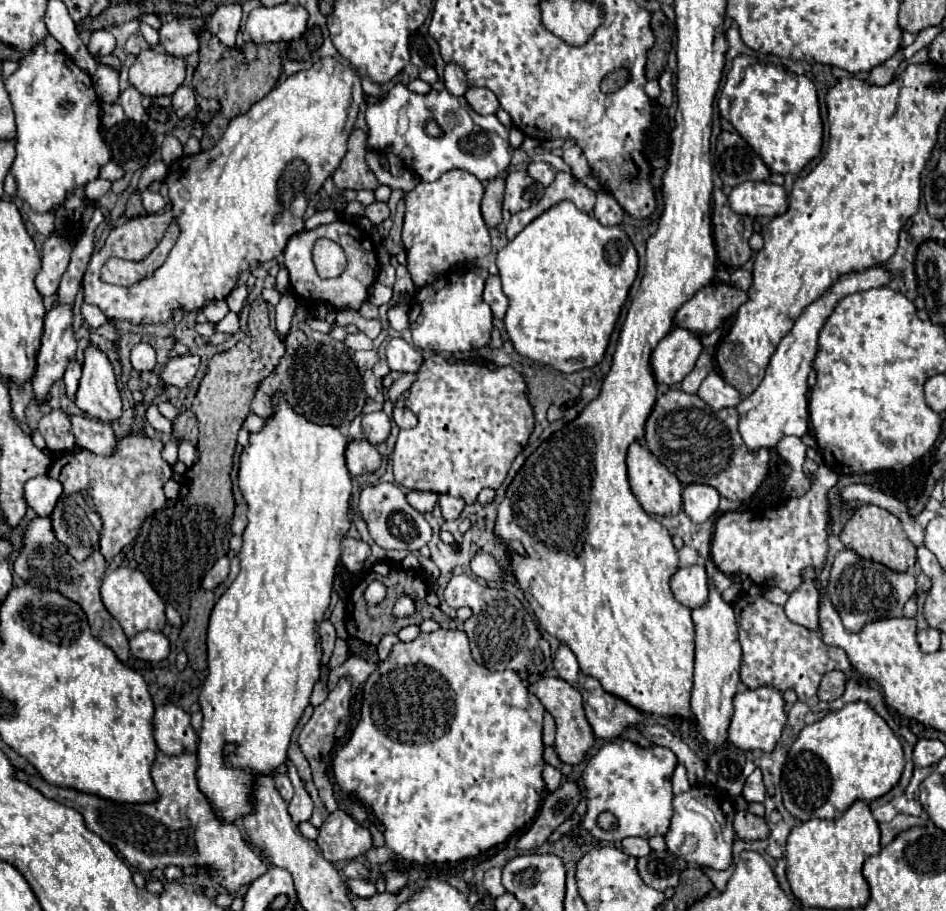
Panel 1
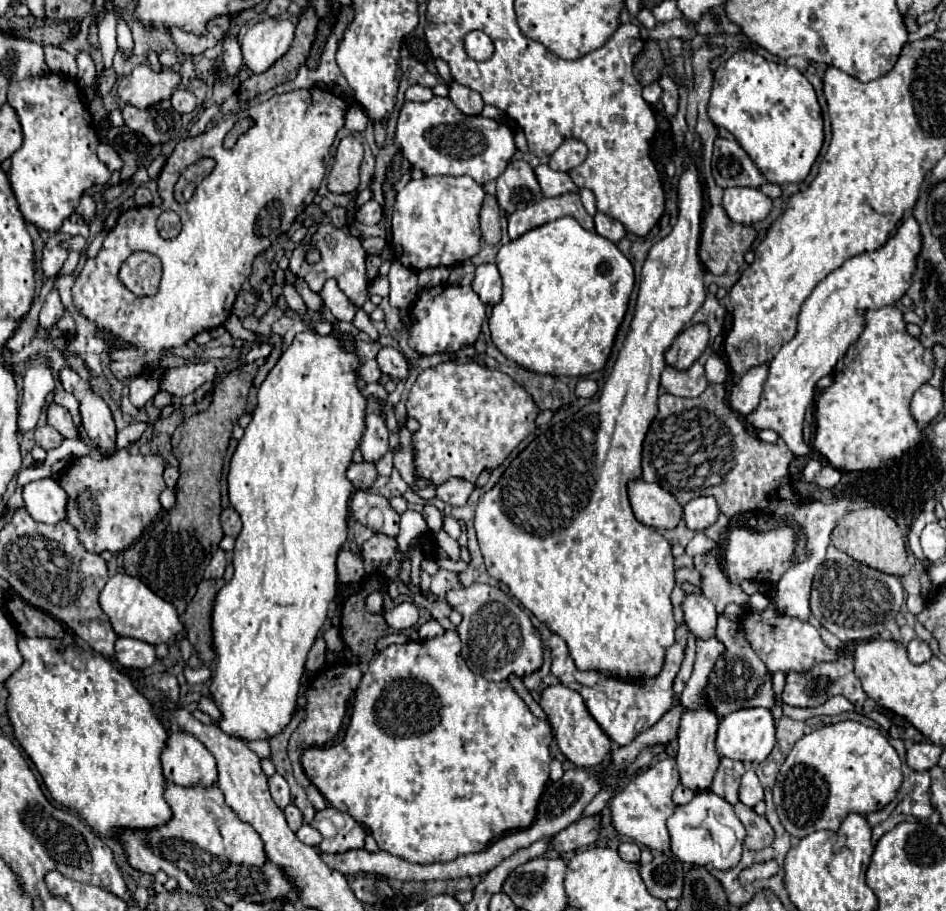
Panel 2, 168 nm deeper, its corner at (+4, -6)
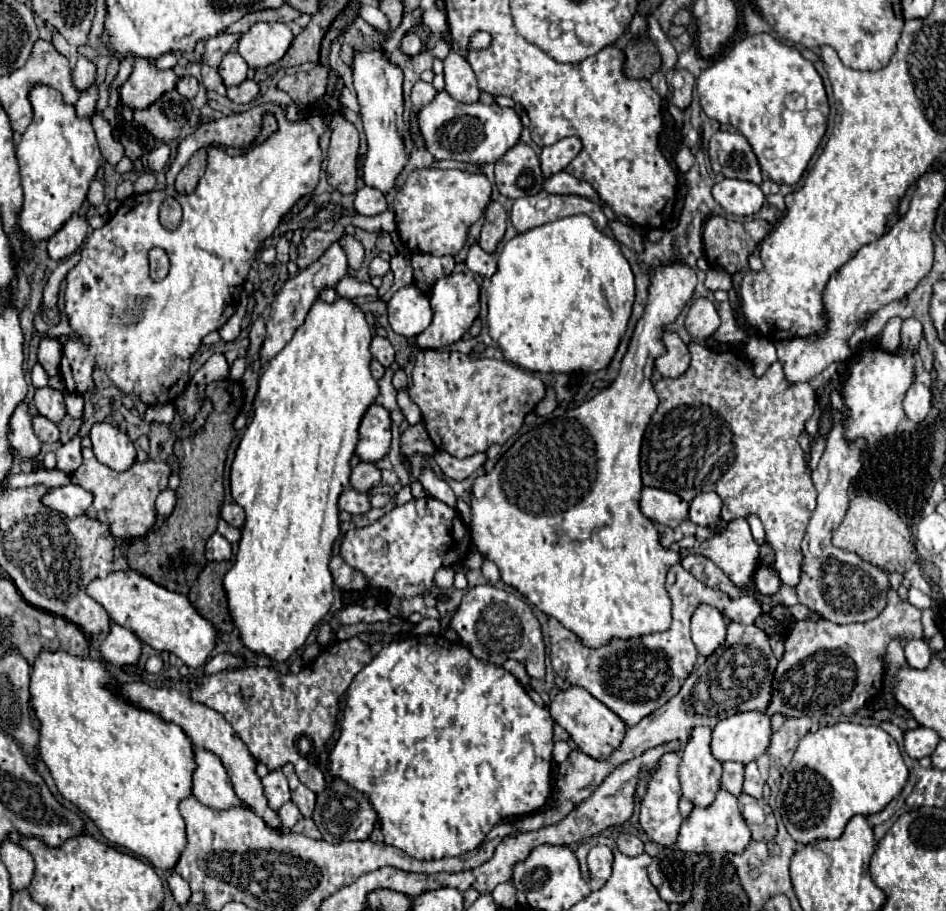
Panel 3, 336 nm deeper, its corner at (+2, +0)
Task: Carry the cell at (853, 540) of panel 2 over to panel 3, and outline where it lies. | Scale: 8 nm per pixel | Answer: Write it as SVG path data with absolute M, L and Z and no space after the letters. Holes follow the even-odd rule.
M856 494L851 498L841 526L833 532L833 544L887 572L905 574L913 562L917 562L917 550L911 542L907 524L885 502L875 500L867 494Z

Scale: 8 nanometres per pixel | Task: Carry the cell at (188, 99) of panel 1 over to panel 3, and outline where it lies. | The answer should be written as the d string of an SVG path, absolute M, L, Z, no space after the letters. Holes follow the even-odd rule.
M183 76L179 82L177 82L177 92L181 96L185 96L187 100L193 100L195 94L197 94L197 88L199 88L199 82L195 76Z

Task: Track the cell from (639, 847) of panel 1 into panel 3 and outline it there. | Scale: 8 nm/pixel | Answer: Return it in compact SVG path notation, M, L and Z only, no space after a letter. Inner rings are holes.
M619 834L617 846L625 856L639 856L643 854L643 842L633 834Z

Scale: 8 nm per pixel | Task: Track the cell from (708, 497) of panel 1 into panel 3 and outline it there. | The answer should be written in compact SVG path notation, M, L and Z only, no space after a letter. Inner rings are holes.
M715 492L699 494L689 506L689 520L697 526L713 526L721 516L721 500Z

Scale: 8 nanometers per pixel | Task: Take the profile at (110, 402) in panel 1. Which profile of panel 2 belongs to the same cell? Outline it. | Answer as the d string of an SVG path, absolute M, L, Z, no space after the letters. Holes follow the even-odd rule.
M64 368L59 380L66 392L79 400L79 412L83 420L83 428L89 438L97 442L103 450L113 450L115 446L115 422L107 402L97 394L97 390L82 380L72 368Z

